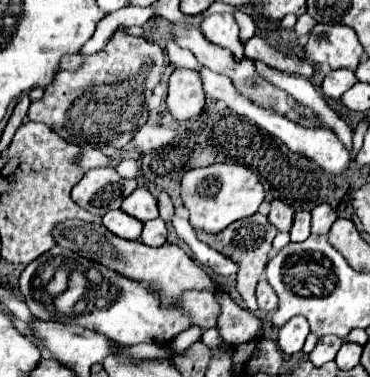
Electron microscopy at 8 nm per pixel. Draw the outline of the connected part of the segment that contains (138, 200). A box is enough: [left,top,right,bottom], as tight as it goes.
[120,186,158,222]

